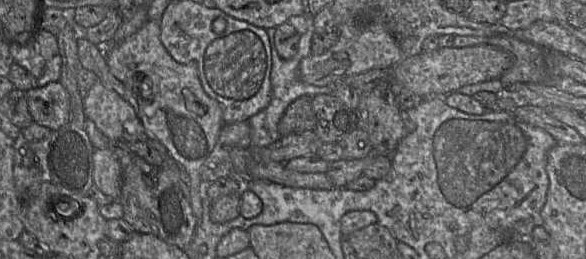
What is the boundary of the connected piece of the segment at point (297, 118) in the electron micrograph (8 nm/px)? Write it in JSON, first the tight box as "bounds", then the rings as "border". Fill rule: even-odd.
{"bounds":[278,95,316,138],"border":[[[302,95],[285,110],[278,123],[281,138],[291,134],[300,134],[315,129],[316,114],[312,106],[312,97]]]}

